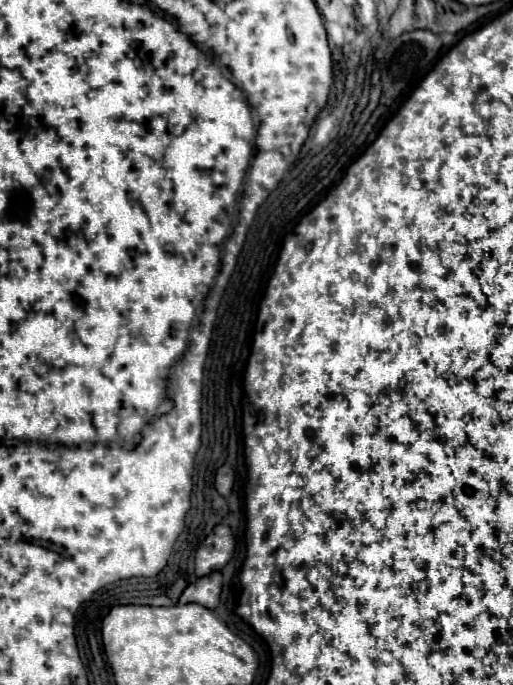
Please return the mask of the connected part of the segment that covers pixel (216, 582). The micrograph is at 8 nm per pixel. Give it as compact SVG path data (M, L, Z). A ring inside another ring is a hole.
M212 573L212 575L200 577L196 583L190 583L184 589L180 603L198 603L206 609L216 609L218 599L220 599L220 591L222 591L222 575Z

